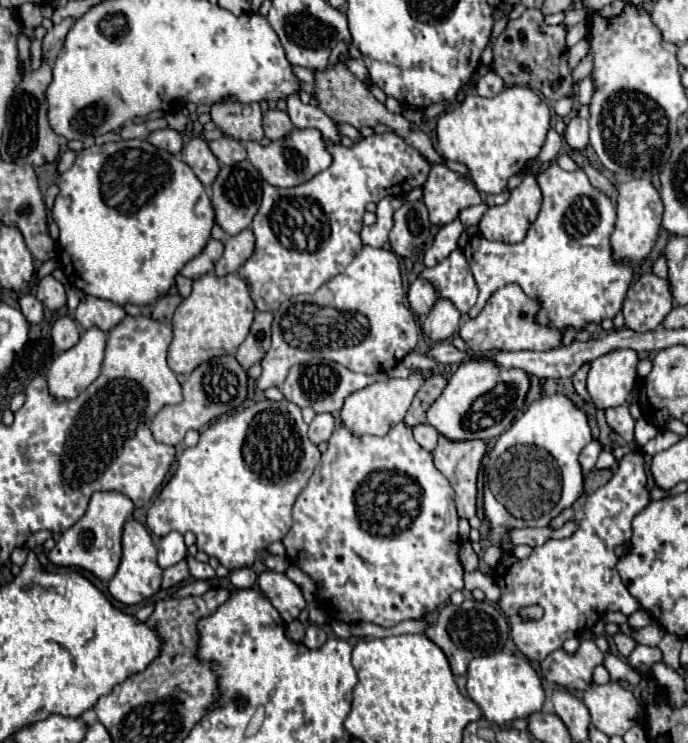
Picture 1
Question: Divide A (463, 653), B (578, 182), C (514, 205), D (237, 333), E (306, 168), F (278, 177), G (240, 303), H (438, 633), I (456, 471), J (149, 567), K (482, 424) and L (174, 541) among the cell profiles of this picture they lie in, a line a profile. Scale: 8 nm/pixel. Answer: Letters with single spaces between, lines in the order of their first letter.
A H
B
C
D G
E F
I
J
K
L

